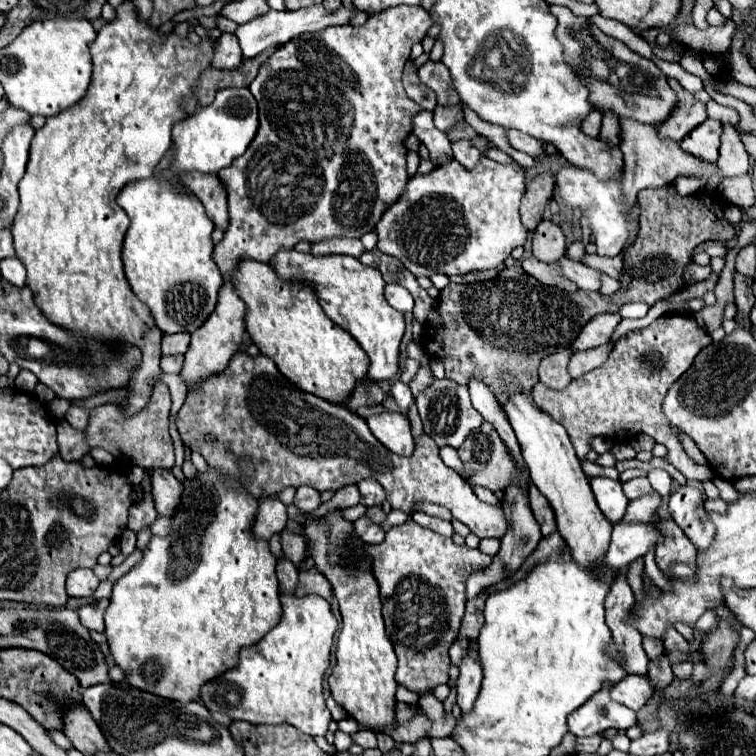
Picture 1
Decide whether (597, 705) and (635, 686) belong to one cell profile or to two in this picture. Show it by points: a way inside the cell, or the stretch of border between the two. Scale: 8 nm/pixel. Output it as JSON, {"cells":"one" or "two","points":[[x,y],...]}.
{"cells":"two","points":[[611,685],[610,696],[617,703],[622,703],[623,705],[625,705],[625,707],[628,707],[630,710],[636,712]]}

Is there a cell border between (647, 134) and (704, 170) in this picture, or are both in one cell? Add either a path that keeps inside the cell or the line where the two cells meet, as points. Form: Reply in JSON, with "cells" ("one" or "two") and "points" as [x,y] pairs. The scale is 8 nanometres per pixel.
{"cells":"one","points":[[699,170]]}

